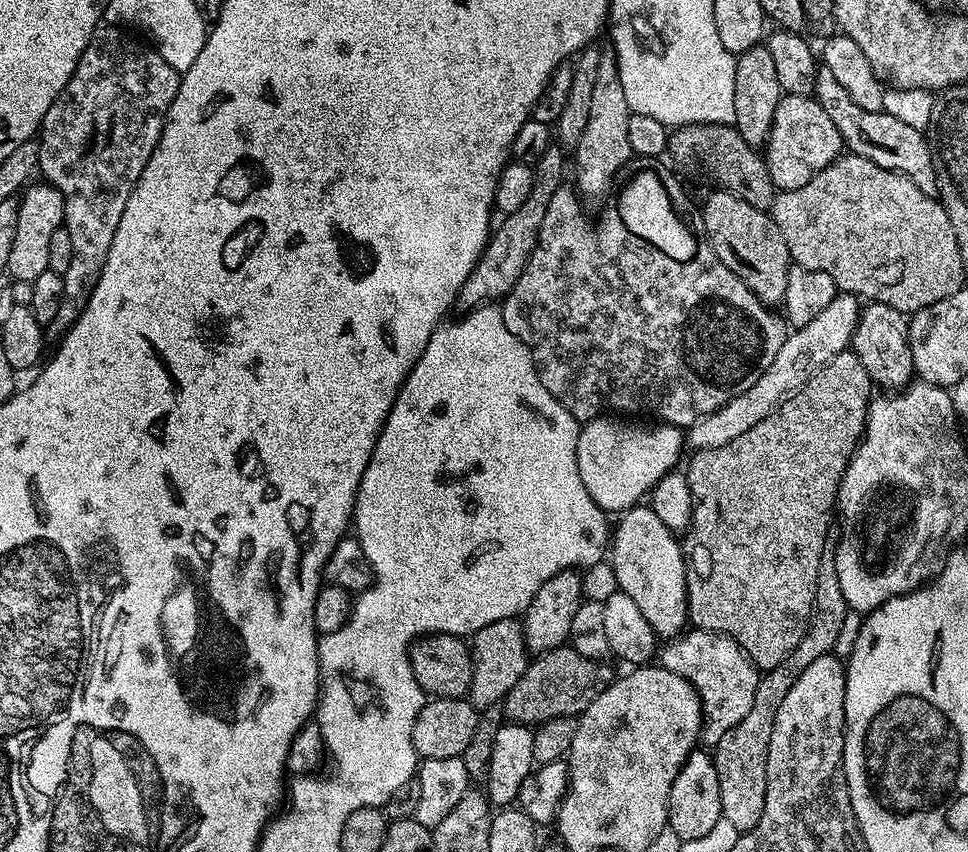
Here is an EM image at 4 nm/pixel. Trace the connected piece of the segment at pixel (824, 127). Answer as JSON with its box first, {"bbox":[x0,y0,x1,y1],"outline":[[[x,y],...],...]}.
{"bbox":[766,94,844,190],"outline":[[[784,94],[774,110],[774,122],[766,141],[766,163],[772,185],[778,190],[798,190],[817,176],[822,169],[840,159],[844,139],[838,134],[838,126],[830,120],[830,114],[808,94]]]}

